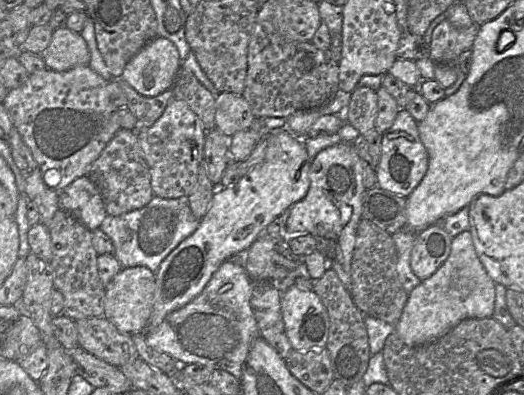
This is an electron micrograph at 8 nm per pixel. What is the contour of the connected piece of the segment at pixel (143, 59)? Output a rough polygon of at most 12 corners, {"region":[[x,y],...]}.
{"region":[[157,36],[130,59],[121,79],[155,97],[172,88],[176,46]]}

